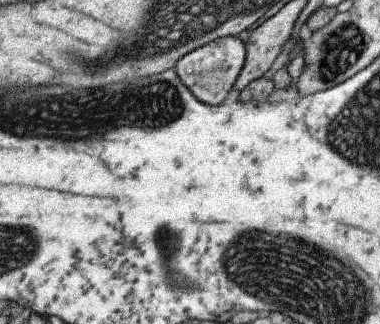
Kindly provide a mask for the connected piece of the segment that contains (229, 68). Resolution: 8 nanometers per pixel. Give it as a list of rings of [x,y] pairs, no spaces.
[[[222,37],[222,39],[208,42],[190,51],[188,55],[180,57],[180,61],[177,61],[172,69],[198,101],[214,106],[221,104],[226,93],[232,89],[244,60],[244,44],[233,37]]]

